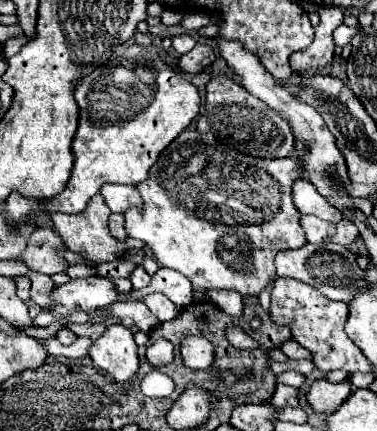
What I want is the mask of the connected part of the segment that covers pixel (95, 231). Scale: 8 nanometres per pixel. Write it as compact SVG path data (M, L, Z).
M94 196L90 200L90 204L84 208L82 214L74 216L74 214L58 214L54 212L50 218L52 218L52 224L54 228L58 230L58 234L62 236L64 244L74 250L74 252L80 252L84 254L88 260L92 262L108 262L108 260L116 260L120 258L126 250L131 248L145 249L146 244L138 239L127 238L124 244L118 244L118 240L114 240L108 232L108 216L110 216L110 208L106 206L106 202L102 200L102 196Z

